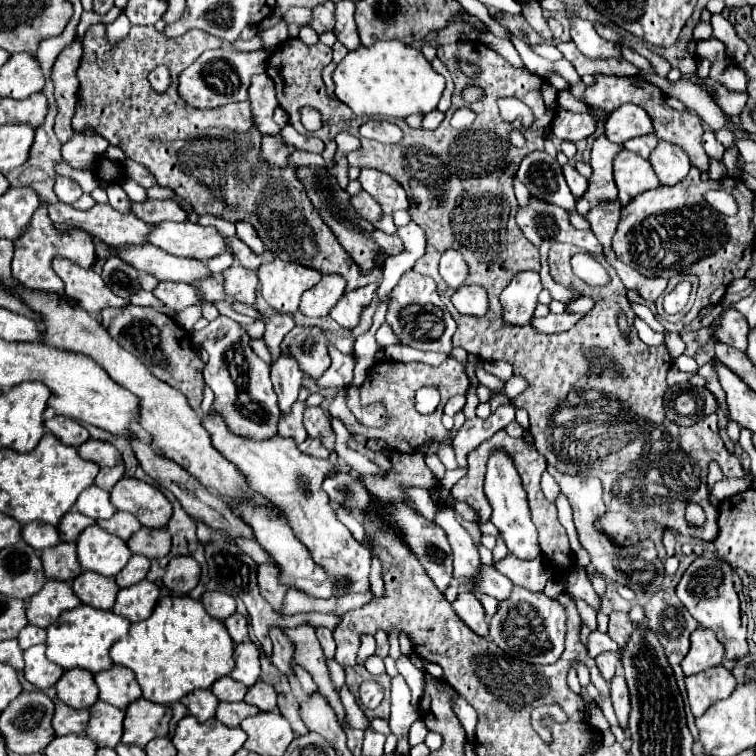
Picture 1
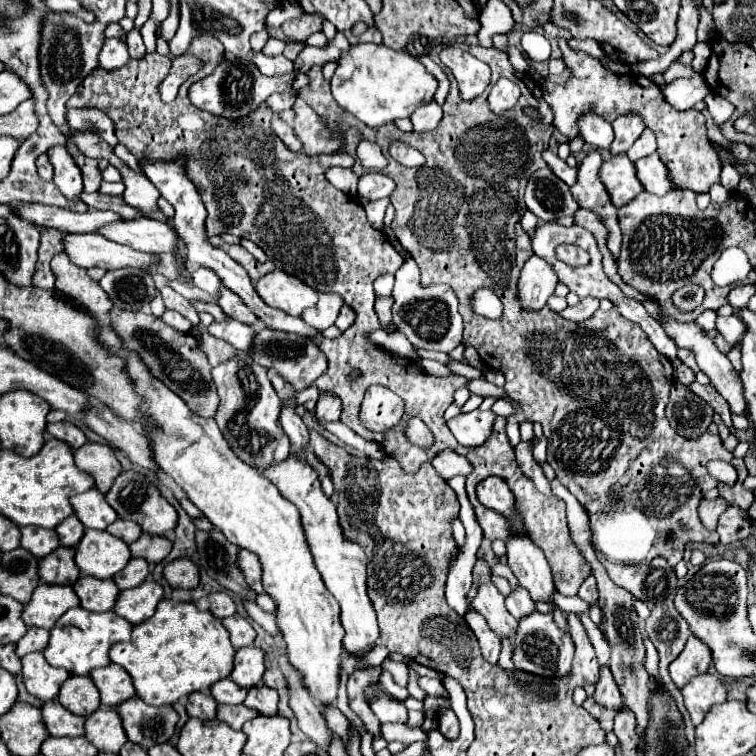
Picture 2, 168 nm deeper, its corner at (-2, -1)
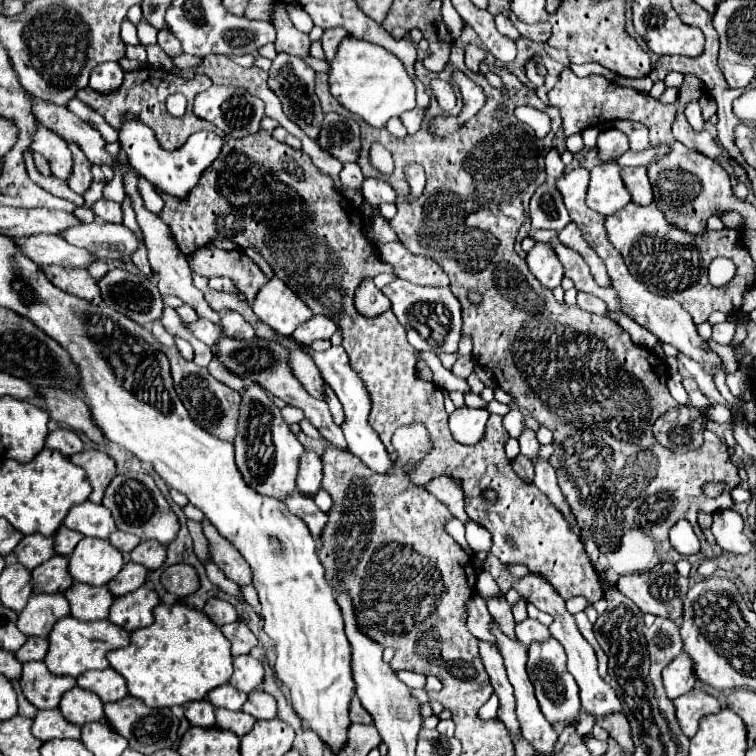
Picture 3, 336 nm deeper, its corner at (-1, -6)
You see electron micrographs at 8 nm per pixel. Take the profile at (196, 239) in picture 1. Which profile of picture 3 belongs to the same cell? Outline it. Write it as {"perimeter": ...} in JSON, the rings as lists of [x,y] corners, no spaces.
{"perimeter":[[[104,221],[82,223],[80,227],[70,227],[62,235],[68,243],[92,251],[98,259],[120,259],[130,257],[138,247],[140,239],[126,225],[114,225]]]}

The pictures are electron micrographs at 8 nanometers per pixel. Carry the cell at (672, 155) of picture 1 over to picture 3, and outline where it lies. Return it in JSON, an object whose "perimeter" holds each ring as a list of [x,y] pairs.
{"perimeter":[[[624,167],[622,169],[624,185],[628,187],[632,201],[638,205],[650,205],[652,203],[652,185],[648,179],[646,167]]]}

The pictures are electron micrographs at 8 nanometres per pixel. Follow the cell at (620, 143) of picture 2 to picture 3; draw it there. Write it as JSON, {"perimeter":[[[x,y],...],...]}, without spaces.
{"perimeter":[[[606,129],[598,137],[598,151],[602,161],[612,161],[612,157],[628,151],[628,137],[618,129]]]}

